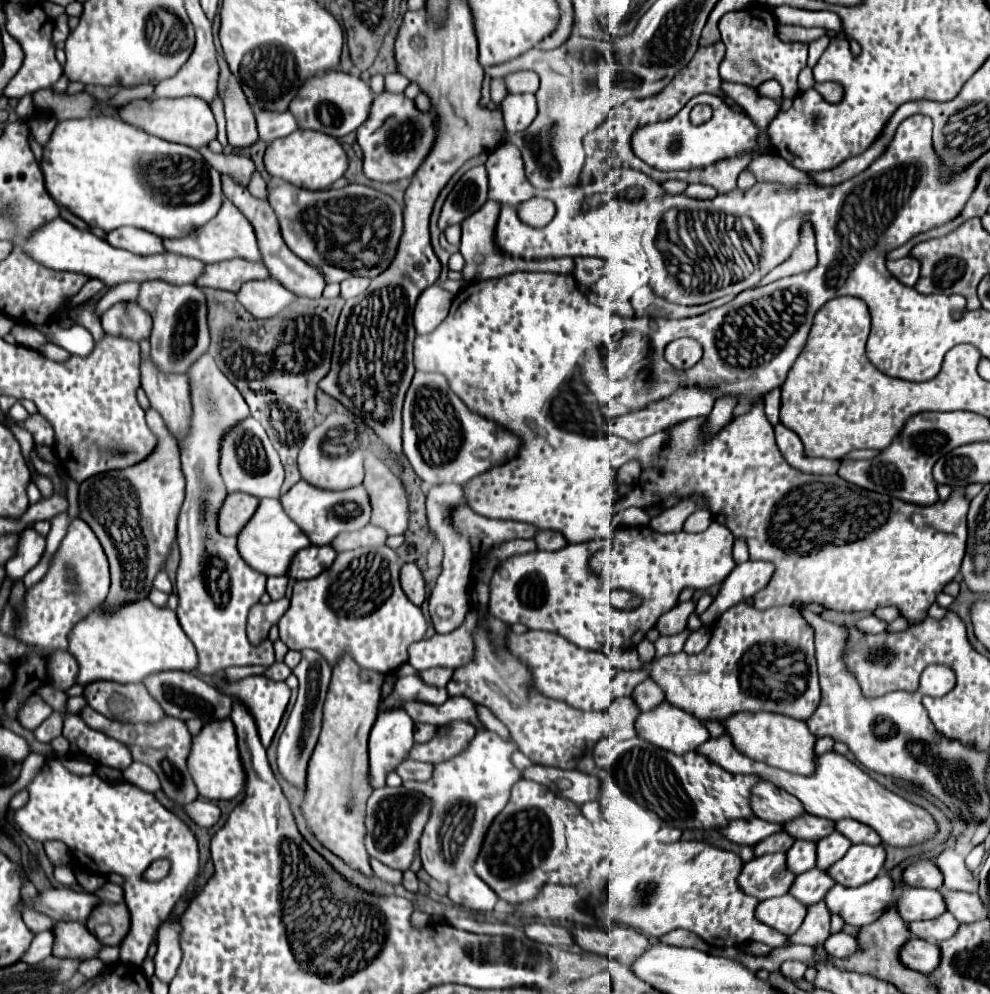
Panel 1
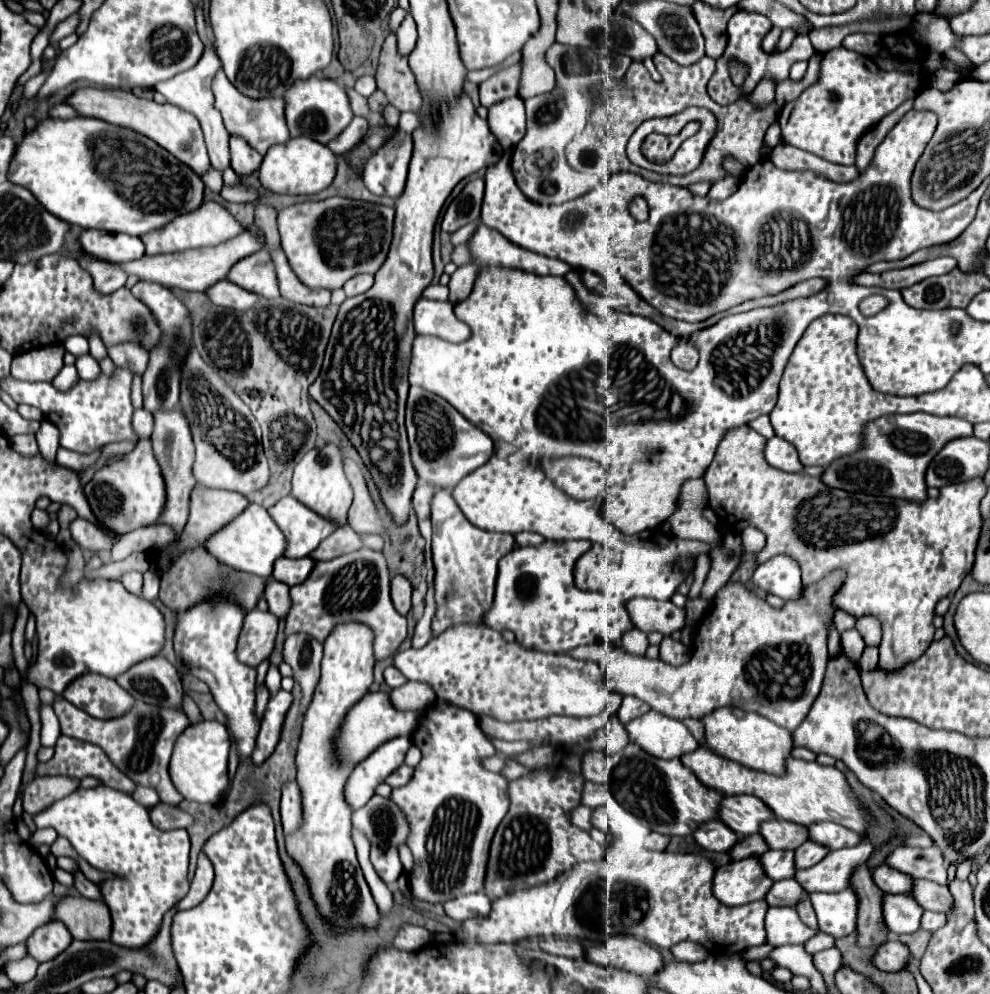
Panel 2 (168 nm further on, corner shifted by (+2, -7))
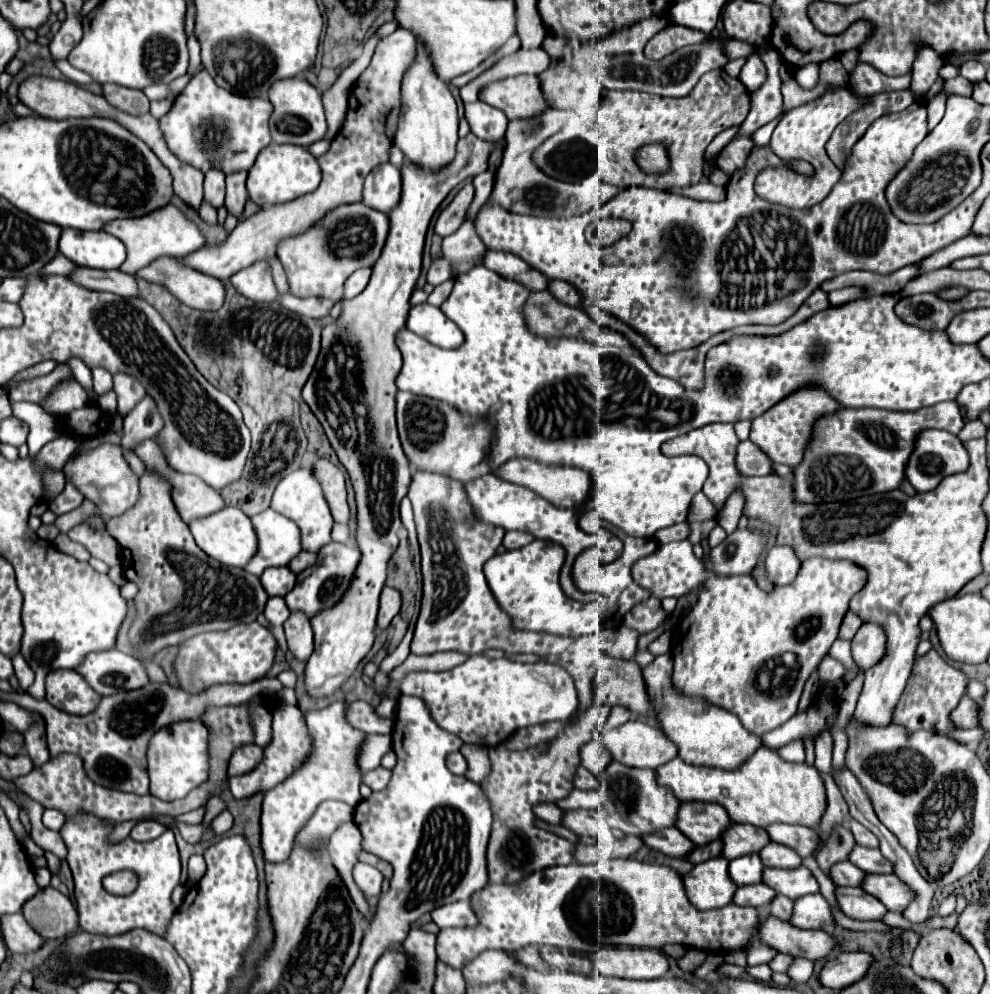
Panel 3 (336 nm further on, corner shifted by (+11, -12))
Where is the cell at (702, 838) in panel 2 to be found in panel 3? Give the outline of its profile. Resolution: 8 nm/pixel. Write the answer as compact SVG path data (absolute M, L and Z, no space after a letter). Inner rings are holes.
M676 827L662 829L660 833L652 833L652 837L642 837L644 843L668 857L688 857L694 851L694 843Z

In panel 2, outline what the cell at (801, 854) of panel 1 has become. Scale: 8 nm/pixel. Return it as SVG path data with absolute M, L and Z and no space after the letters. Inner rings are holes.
M772 850L763 852L759 856L759 864L763 866L765 874L771 880L783 880L793 878L795 874L794 851Z

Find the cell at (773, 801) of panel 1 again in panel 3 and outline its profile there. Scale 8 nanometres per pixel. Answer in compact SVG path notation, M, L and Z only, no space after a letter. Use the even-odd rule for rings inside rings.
M700 801L682 803L676 823L676 827L684 831L684 835L688 835L696 845L708 845L710 841L720 839L730 825L732 819L724 807Z

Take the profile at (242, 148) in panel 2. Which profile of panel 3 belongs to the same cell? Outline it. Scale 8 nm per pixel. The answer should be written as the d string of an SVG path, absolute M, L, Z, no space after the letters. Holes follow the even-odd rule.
M236 171L236 173L226 175L226 209L228 213L234 213L236 217L242 215L244 203L248 199L246 175L248 171Z

